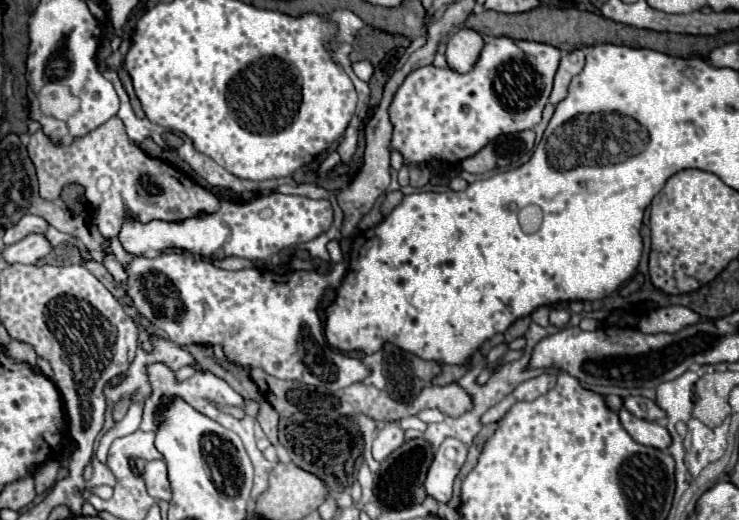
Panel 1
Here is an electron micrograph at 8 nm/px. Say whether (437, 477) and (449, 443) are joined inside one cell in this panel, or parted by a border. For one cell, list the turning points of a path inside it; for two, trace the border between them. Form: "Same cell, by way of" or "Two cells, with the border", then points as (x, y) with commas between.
Same cell, by way of (440, 453)

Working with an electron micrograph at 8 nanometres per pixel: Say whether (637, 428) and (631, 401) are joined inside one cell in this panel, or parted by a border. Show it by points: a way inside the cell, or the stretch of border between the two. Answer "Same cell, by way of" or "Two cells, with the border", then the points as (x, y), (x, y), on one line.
Two cells, with the border (624, 408), (632, 412), (632, 414), (634, 414), (634, 416), (637, 416), (638, 418), (660, 422)

